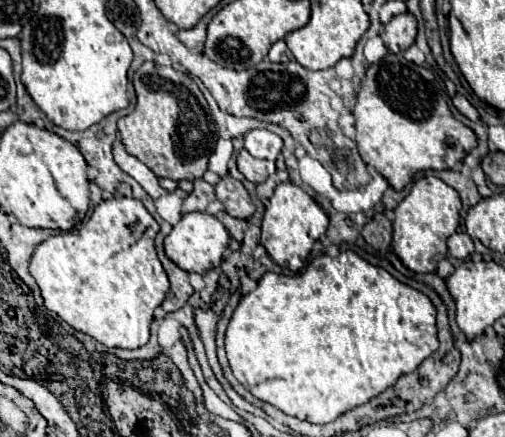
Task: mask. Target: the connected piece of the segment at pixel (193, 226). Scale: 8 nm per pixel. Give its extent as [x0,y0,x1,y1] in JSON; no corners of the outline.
[164,213,230,273]

